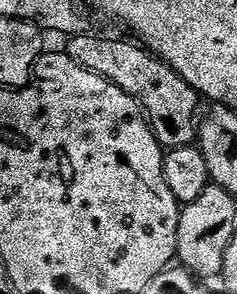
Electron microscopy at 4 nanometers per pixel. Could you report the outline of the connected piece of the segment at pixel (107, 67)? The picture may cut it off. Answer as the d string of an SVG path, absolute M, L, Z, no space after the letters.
M93 32L81 33L65 42L64 52L72 59L72 63L80 63L80 67L116 83L124 95L128 95L140 106L150 130L167 150L195 144L200 120L198 92L141 44L133 40L105 41L102 37L94 36Z

